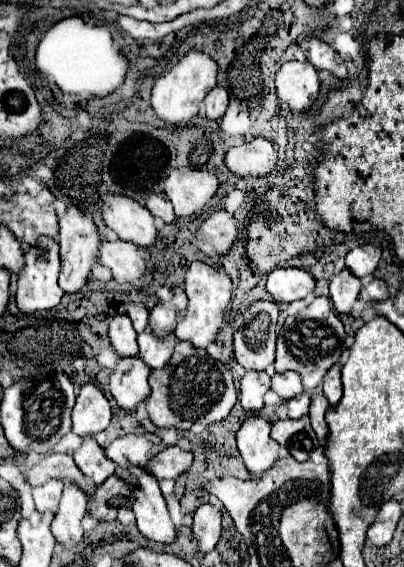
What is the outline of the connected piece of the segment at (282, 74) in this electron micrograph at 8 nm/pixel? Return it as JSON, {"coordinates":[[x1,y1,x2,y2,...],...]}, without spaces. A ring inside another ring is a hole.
{"coordinates":[[307,60,283,62,275,76,279,100,287,102,293,110,307,110,319,94,319,74]]}

